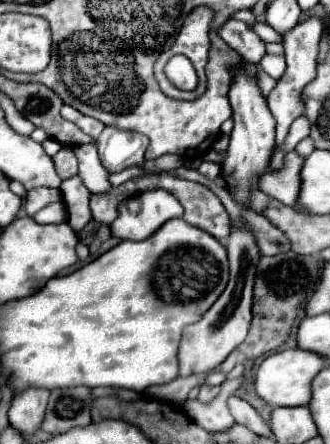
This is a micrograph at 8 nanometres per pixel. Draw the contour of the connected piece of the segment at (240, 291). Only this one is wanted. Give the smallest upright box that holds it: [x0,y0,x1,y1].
[178,229,260,375]

